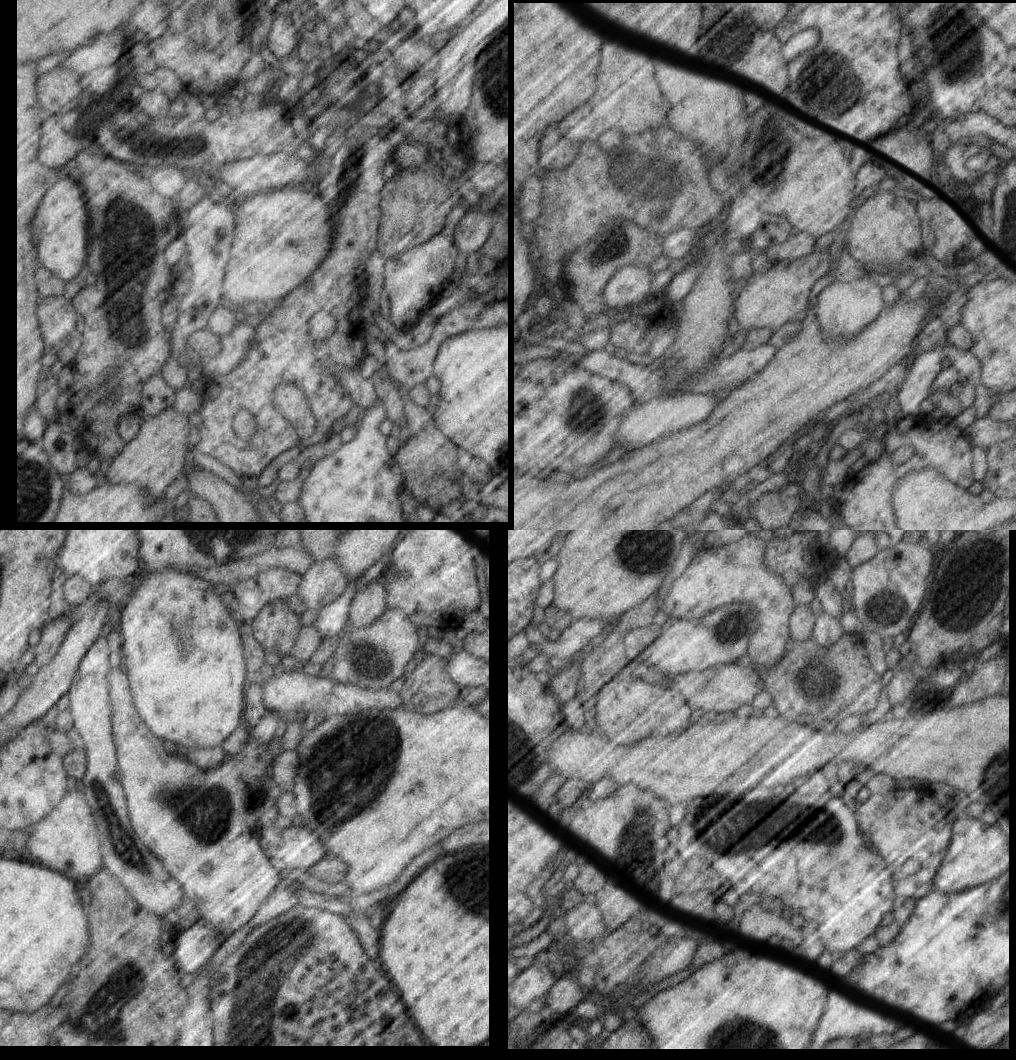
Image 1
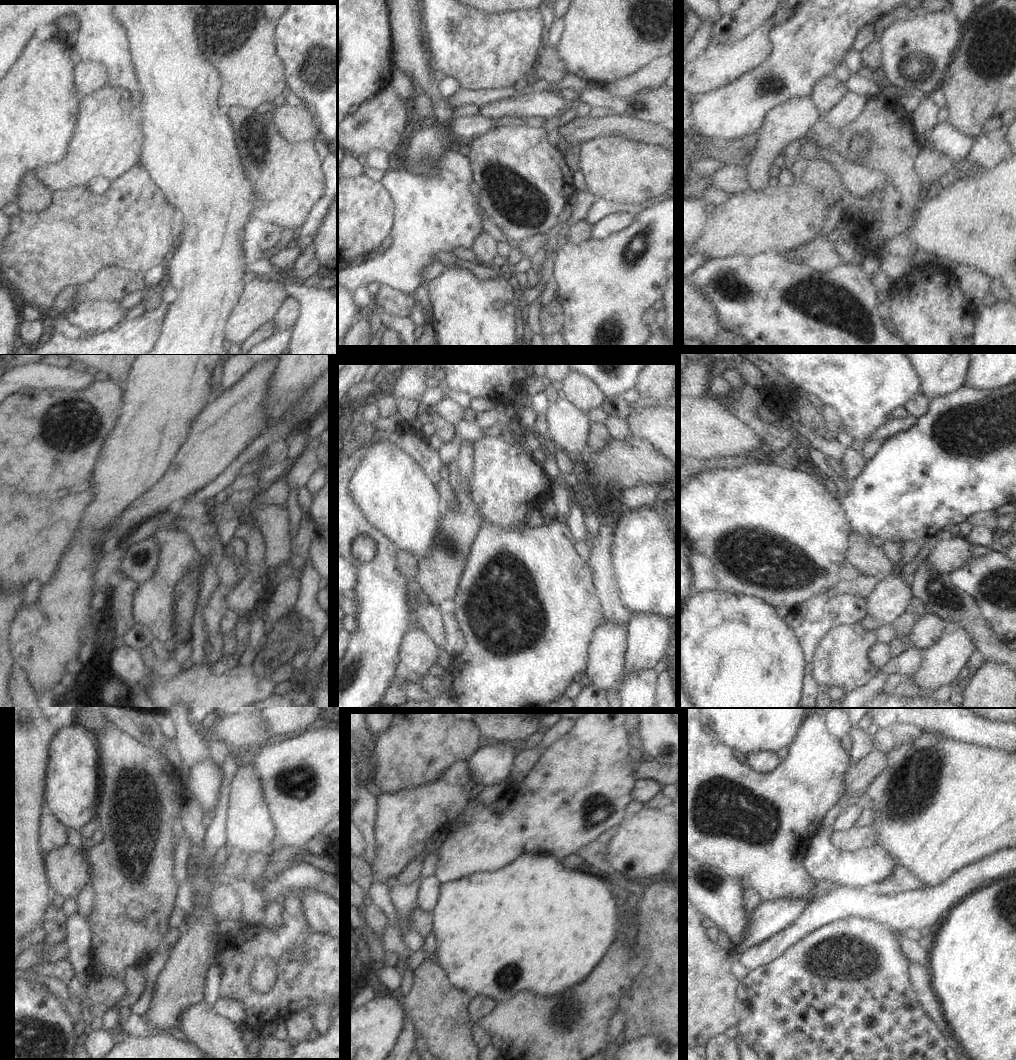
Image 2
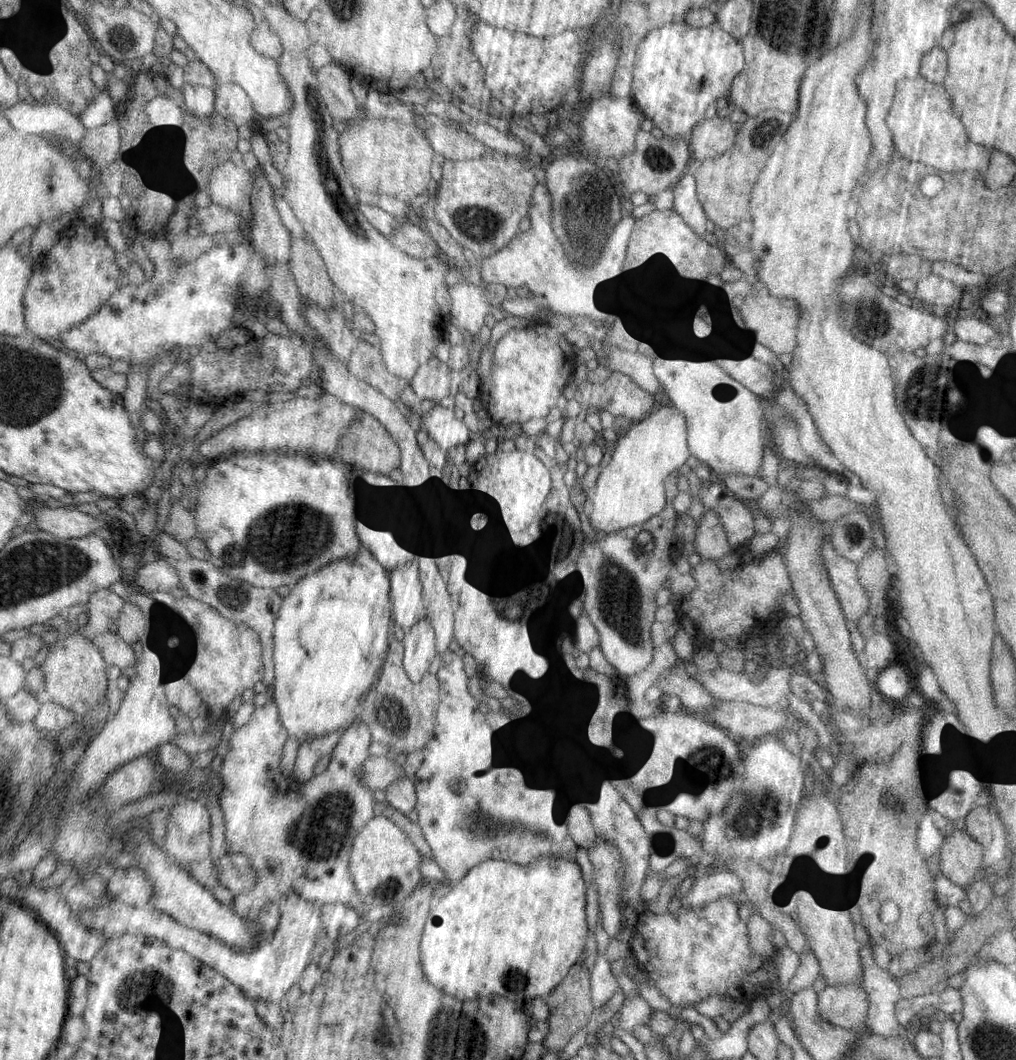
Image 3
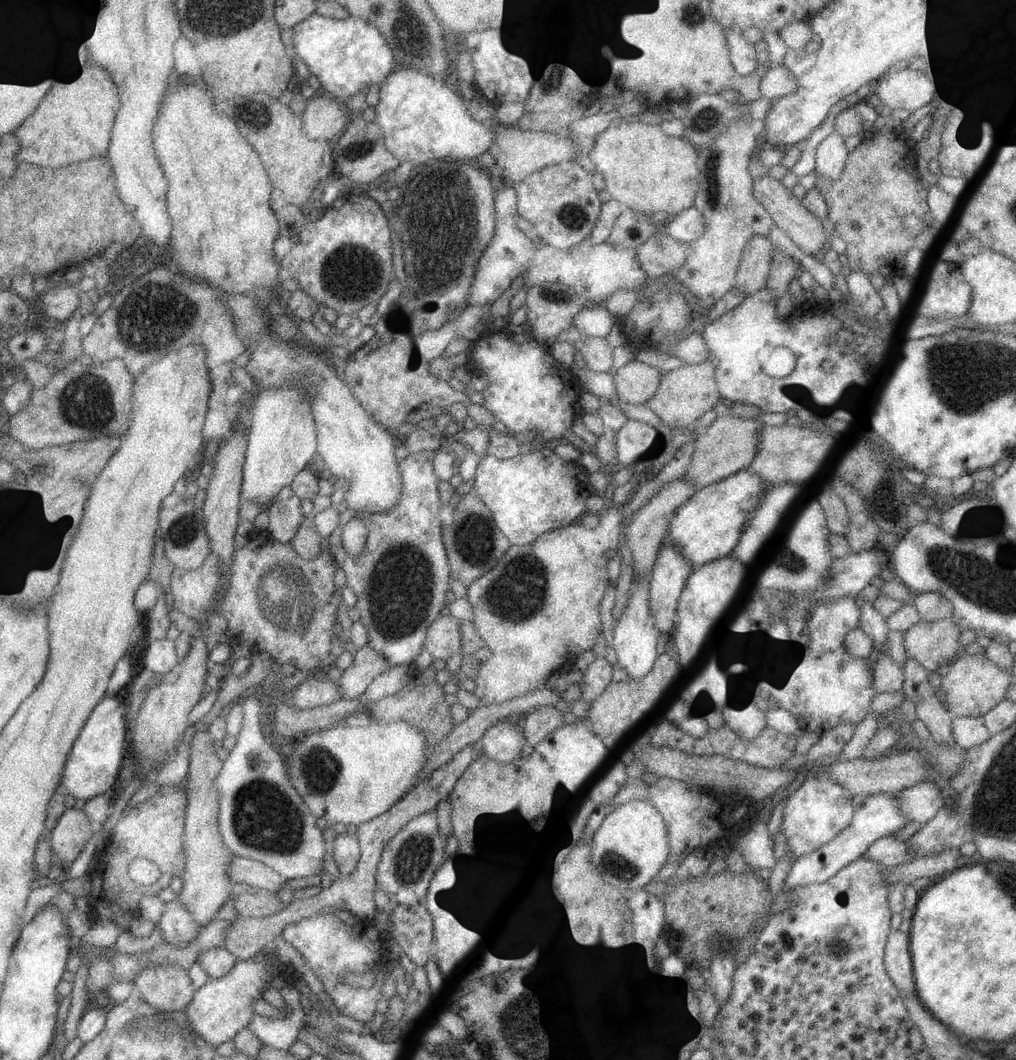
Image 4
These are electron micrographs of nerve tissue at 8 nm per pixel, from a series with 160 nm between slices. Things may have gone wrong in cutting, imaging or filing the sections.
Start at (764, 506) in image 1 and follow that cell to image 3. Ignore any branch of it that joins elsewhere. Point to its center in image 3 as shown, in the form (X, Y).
(712, 544)

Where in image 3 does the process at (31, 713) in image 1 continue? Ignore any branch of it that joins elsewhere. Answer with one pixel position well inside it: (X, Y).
(407, 605)

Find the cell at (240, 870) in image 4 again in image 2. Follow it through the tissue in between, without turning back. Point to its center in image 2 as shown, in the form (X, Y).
(326, 915)

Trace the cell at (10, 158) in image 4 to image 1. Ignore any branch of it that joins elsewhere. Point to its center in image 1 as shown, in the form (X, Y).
(556, 153)

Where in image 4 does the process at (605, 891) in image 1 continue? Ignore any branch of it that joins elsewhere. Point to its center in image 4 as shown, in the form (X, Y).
(637, 382)

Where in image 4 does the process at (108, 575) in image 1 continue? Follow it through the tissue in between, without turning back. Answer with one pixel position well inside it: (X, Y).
(706, 528)

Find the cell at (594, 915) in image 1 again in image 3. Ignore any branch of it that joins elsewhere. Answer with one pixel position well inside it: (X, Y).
(444, 426)

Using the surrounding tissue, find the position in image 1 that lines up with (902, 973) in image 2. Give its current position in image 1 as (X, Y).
(358, 947)

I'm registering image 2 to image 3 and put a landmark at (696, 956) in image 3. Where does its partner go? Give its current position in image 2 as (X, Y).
(326, 967)

